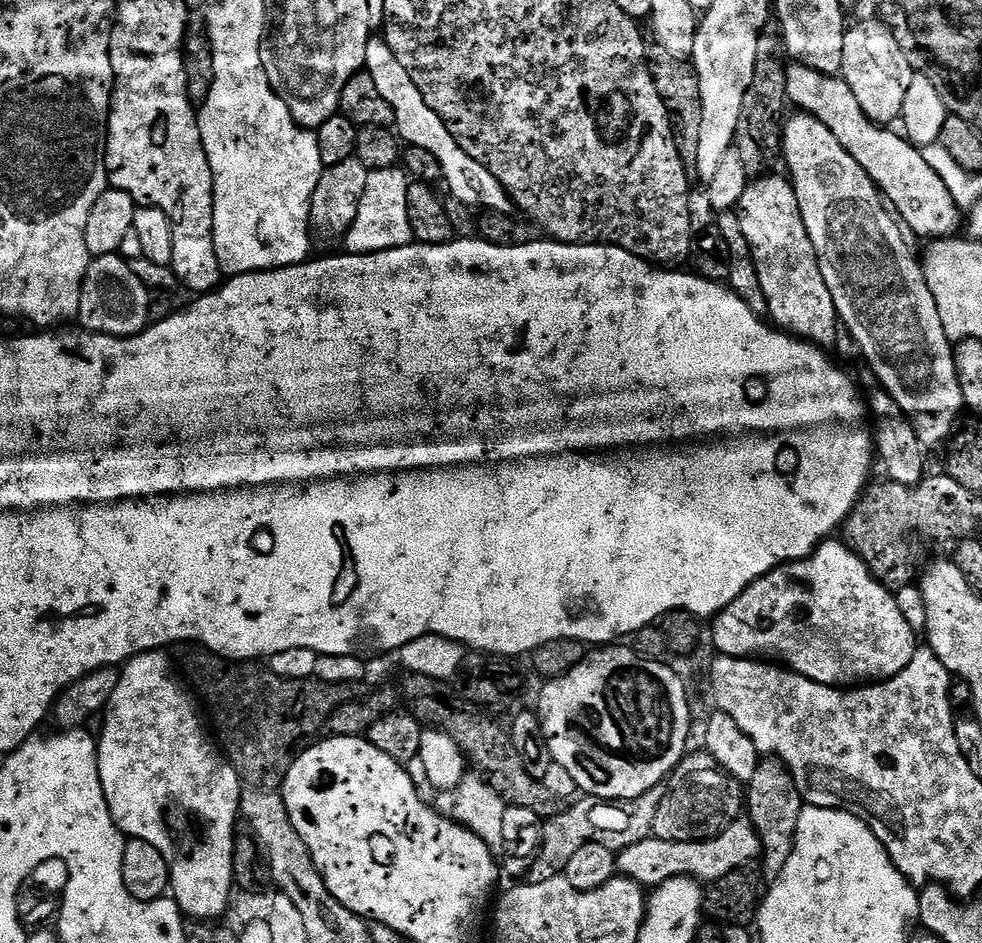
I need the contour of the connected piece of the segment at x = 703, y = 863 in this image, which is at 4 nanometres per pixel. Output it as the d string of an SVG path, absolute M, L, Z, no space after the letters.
M741 818L726 826L726 830L722 830L722 834L718 834L713 840L666 842L649 838L629 848L619 849L616 871L621 877L634 880L641 886L657 886L675 876L688 876L699 882L714 882L734 870L759 861L761 856L762 849L756 827L751 820Z

